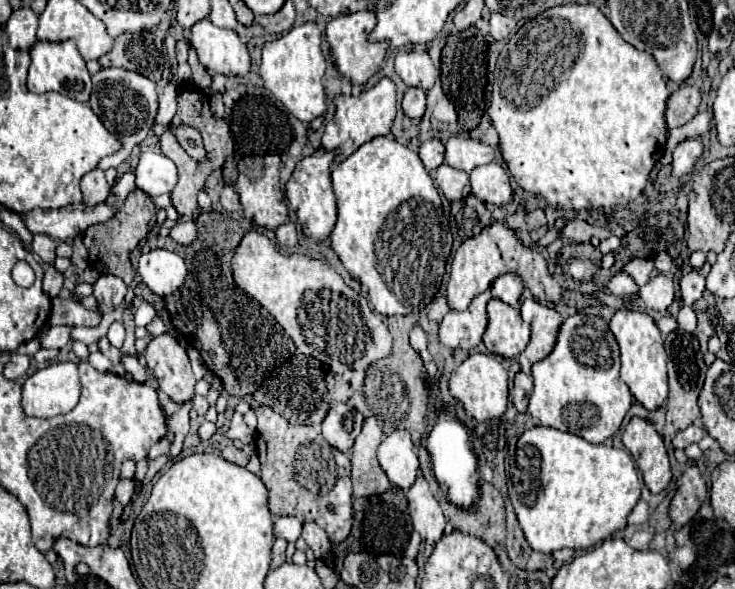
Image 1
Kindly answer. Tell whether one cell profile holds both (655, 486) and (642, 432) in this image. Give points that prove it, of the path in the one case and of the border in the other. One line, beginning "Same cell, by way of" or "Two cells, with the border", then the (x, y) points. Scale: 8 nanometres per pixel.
Same cell, by way of (656, 469)

